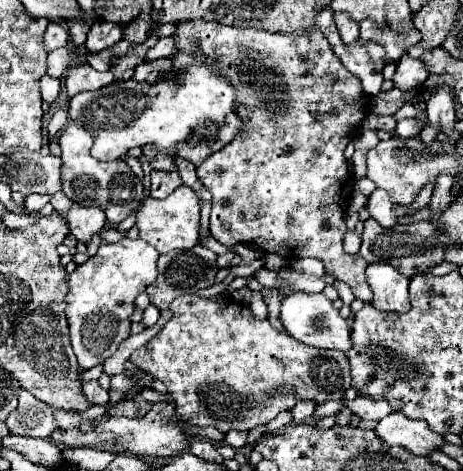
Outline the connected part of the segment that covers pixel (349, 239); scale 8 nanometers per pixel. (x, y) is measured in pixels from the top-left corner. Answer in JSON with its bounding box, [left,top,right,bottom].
[343,230,361,254]

